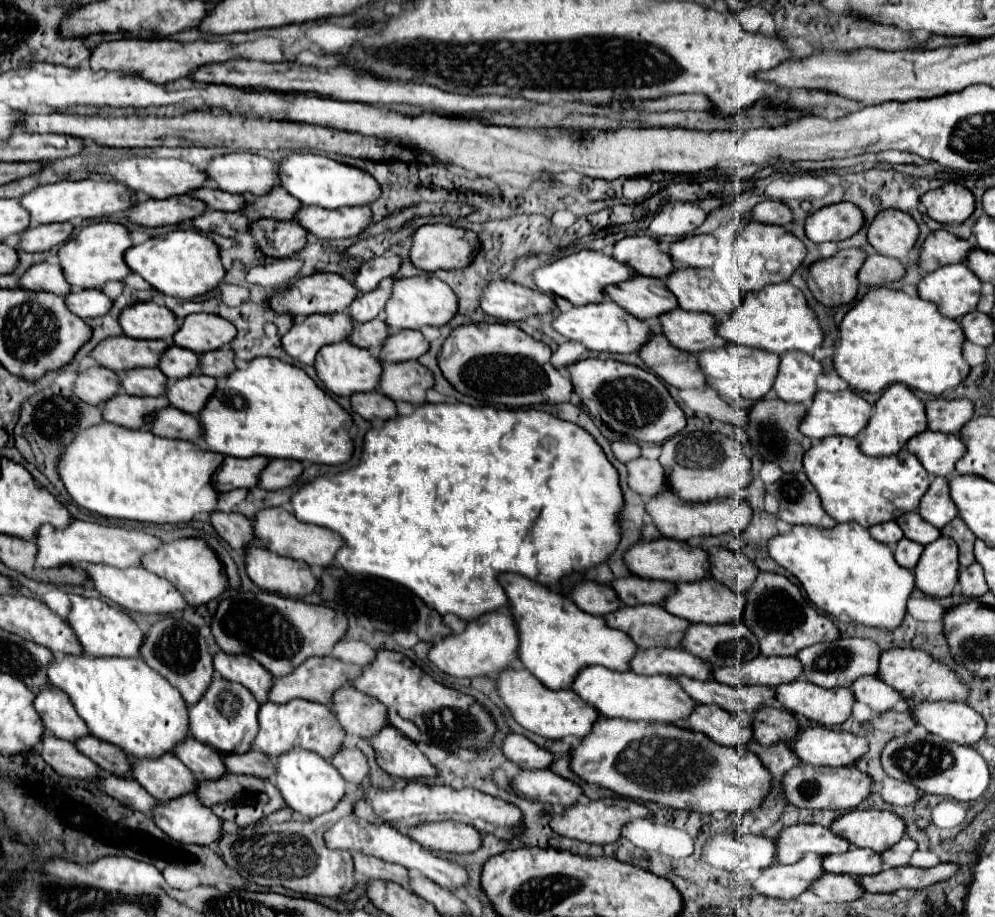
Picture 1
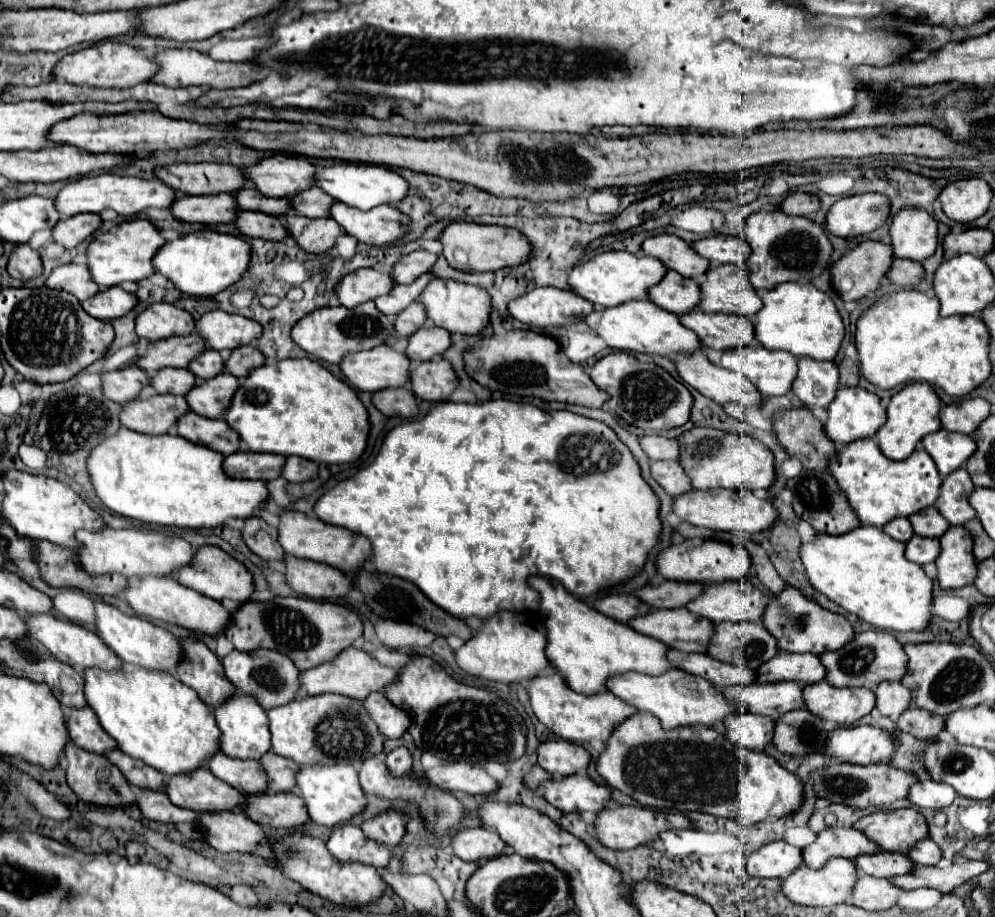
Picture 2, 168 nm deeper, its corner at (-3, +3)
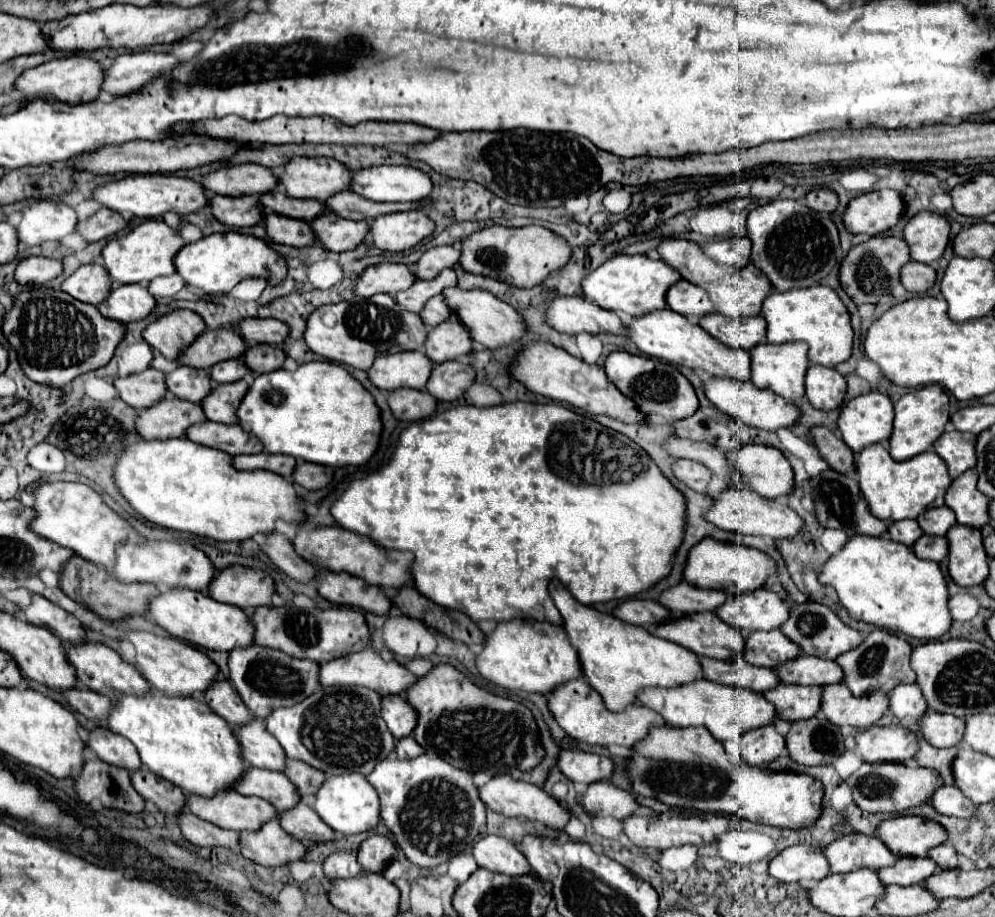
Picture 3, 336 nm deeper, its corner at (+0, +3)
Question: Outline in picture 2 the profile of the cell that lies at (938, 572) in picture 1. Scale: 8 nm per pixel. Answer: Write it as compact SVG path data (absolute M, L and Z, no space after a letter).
M949 527L941 541L941 557L937 563L937 579L943 589L959 589L971 585L977 577L977 561L973 557L973 539L965 527Z

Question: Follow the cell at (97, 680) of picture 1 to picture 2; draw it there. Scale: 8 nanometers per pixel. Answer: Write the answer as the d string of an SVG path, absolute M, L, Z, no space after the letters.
M125 667L111 673L87 669L83 677L89 707L123 753L145 761L167 777L195 773L219 753L221 733L215 725L213 709L171 673Z

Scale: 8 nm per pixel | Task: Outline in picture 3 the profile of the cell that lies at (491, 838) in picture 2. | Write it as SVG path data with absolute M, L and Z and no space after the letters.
M498 835L482 837L474 845L472 855L480 867L486 867L490 871L500 871L508 875L530 873L530 865L526 857L518 851L518 847L512 841Z

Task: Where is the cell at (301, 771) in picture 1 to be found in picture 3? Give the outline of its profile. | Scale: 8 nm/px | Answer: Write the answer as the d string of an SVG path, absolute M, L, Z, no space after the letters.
M360 773L328 775L324 785L320 785L320 789L316 791L314 811L336 833L352 835L352 833L362 833L362 831L368 831L368 829L376 827L380 803L378 803L376 789L366 781L364 775L360 775Z

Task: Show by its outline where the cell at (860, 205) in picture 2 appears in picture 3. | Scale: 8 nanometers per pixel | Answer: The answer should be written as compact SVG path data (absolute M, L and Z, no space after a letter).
M878 189L854 197L844 215L844 227L848 233L878 235L898 223L902 215L902 197L892 189Z

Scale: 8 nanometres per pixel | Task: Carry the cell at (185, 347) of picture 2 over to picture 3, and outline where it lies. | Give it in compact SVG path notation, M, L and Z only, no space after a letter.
M206 329L192 345L188 345L176 359L178 365L192 365L196 369L208 369L224 359L242 355L246 343L232 329Z

